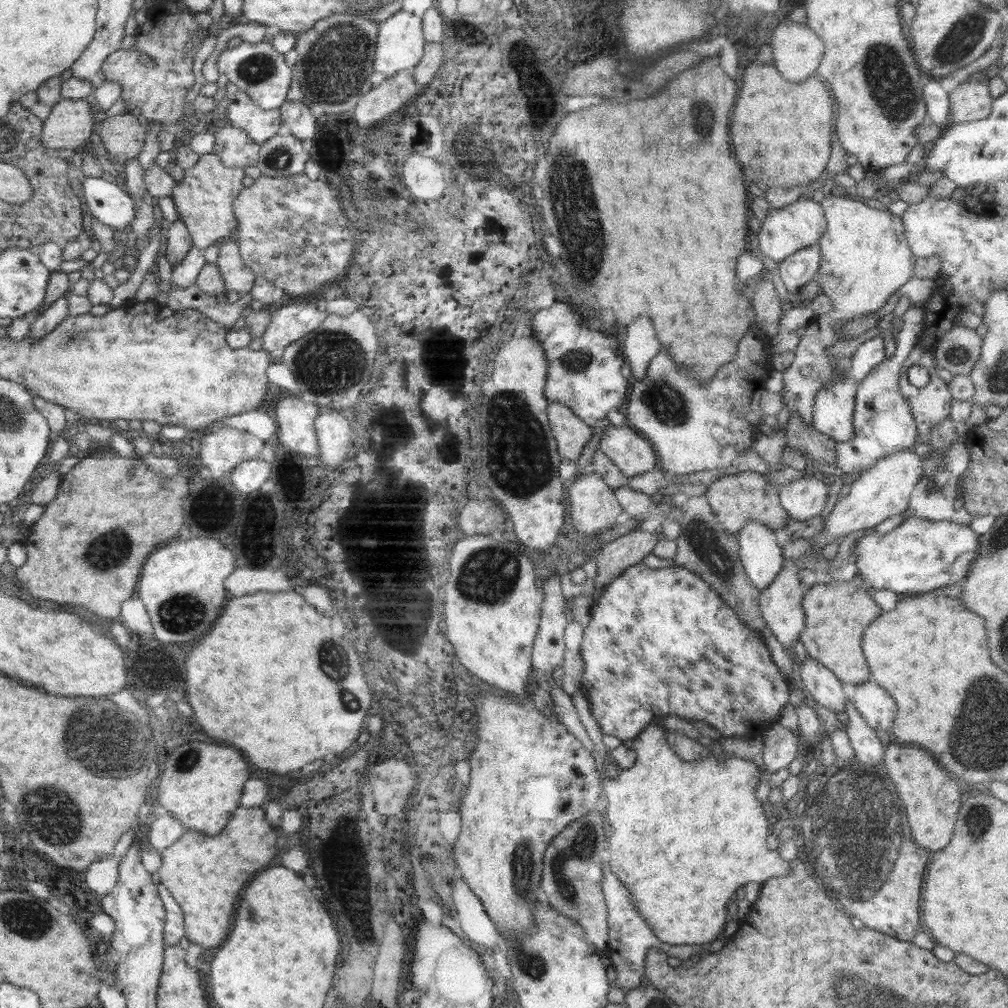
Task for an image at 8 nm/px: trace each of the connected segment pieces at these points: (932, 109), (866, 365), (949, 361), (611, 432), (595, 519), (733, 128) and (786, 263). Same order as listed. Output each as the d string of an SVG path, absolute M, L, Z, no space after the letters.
M926 77L922 87L922 94L926 103L927 116L943 130L951 124L951 104L949 93L940 85L939 80Z
M870 338L870 340L860 344L852 355L851 374L849 375L861 381L875 366L884 362L885 358L886 350L883 338Z
M960 325L945 333L934 350L935 361L952 375L970 375L980 358L984 340L975 329Z
M627 423L622 426L609 425L599 445L599 450L626 476L658 468L658 458L652 445Z
M591 469L583 471L567 491L573 527L588 538L613 528L616 518L625 511L615 491Z
M768 63L752 64L742 74L742 88L740 94L737 93L730 122L730 140L742 172L764 191L771 186L801 187L820 178L831 155L830 140L835 124L836 106L830 90L814 76L800 84L792 84Z
M806 247L793 252L788 258L776 264L775 270L790 294L794 294L802 286L816 279L820 260L818 247Z

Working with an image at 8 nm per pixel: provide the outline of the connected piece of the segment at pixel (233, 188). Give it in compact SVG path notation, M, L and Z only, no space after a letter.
M213 152L201 155L194 166L185 169L184 178L177 182L171 197L194 247L204 250L233 236L238 224L233 203L244 188L242 179L245 176L244 169L224 166L221 158Z

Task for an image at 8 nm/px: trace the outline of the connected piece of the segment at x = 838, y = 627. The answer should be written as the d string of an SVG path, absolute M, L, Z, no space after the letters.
M855 575L852 581L813 584L813 587L804 592L801 604L805 614L805 627L800 633L798 642L805 646L808 657L829 668L843 684L864 684L872 678L862 652L861 642L865 628L883 611L870 597L870 594L861 588L860 582L860 576Z

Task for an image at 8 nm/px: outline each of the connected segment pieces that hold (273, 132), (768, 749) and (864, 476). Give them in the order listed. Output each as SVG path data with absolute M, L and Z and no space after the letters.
M230 82L222 94L230 100L227 109L230 124L245 130L256 144L260 145L284 131L279 109L262 110L246 92Z
M774 723L761 736L763 760L768 774L786 768L797 756L799 737L784 725Z
M913 448L880 457L872 468L865 470L856 478L848 495L838 498L834 509L826 517L828 521L824 522L822 531L811 538L814 541L812 548L818 551L818 546L830 543L830 536L858 536L866 529L874 529L885 518L903 514L907 511L913 490L924 478L923 472L923 460Z

